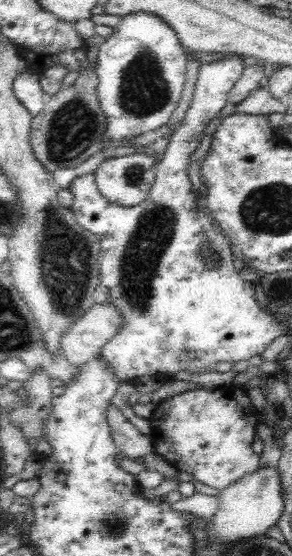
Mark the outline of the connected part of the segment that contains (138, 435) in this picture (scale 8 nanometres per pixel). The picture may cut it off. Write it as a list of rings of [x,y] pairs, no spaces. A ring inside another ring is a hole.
[[[112,406],[107,410],[107,421],[116,450],[124,454],[124,457],[137,460],[154,452],[150,436],[142,434],[119,408]]]

